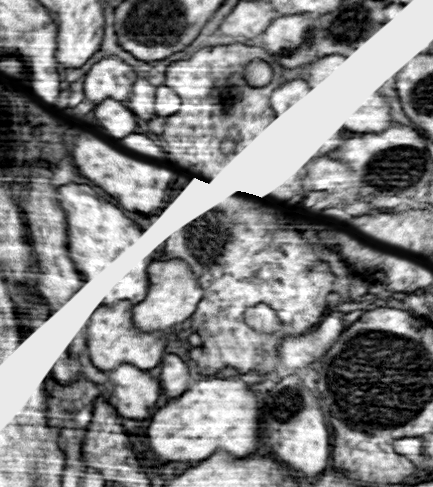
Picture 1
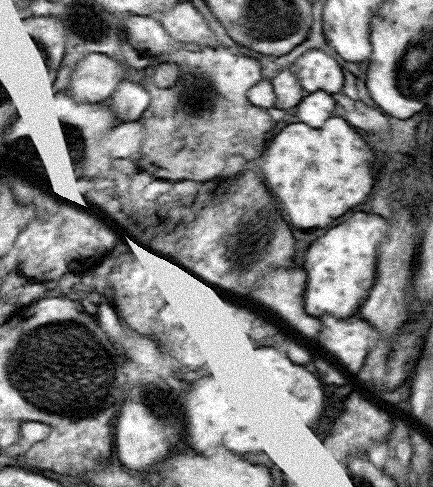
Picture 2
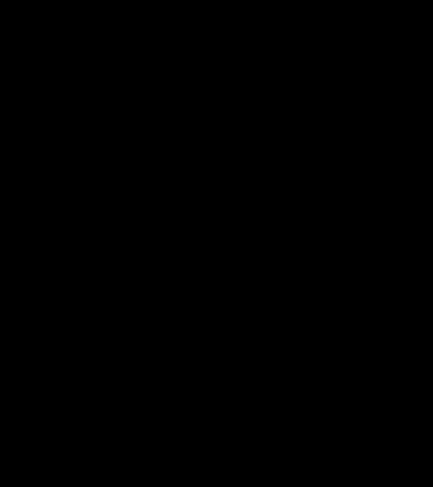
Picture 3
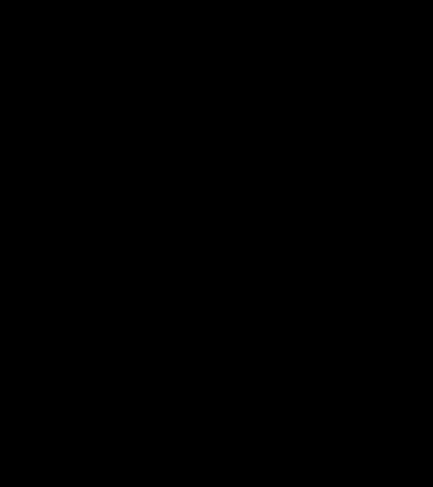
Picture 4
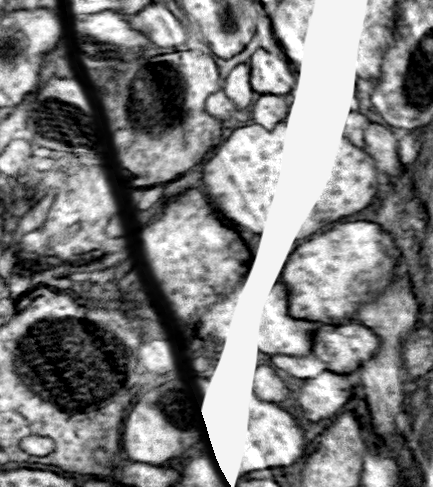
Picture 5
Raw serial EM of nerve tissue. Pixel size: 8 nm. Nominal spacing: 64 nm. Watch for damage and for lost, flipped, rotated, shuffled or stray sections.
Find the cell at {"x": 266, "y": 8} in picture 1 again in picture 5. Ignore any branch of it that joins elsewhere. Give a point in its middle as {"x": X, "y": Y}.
{"x": 157, "y": 22}

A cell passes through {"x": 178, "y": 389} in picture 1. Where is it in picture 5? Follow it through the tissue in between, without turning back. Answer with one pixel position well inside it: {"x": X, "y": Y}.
{"x": 267, "y": 385}

